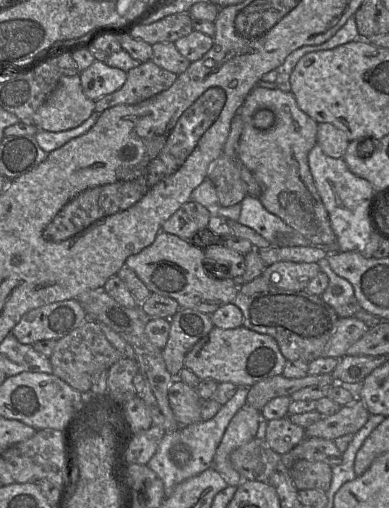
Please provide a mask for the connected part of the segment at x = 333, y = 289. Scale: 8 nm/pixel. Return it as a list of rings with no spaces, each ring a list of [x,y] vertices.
[[[328,254],[318,265],[328,276],[329,285],[319,297],[337,313],[339,318],[352,317],[360,310],[352,284],[338,276],[330,267]]]

